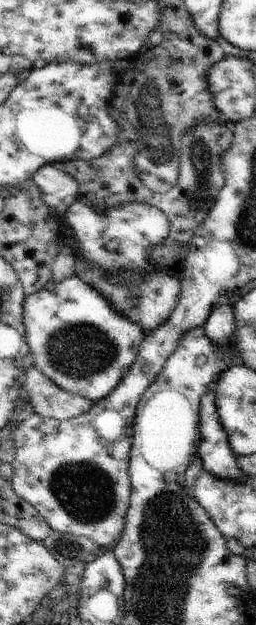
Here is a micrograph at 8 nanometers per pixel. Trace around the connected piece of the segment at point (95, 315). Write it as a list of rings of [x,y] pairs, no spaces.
[[[77,275],[53,282],[26,296],[23,316],[33,367],[61,390],[99,402],[127,374],[135,362],[145,335],[137,324],[128,323],[111,304]]]

